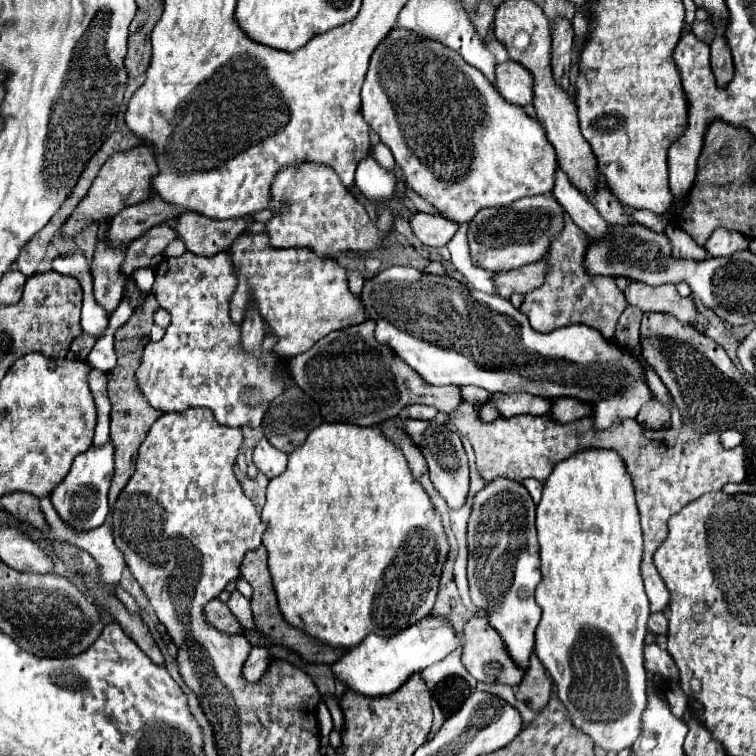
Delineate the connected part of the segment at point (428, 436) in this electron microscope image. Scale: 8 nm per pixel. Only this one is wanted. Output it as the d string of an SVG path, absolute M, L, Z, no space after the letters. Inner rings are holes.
M401 418L401 422L397 422L397 426L403 428L403 432L411 438L411 442L425 456L427 466L429 466L429 478L431 478L435 490L447 500L449 508L459 508L465 502L467 490L469 490L467 454L463 450L459 434L451 432L445 424L439 424L437 420L409 420L409 418Z

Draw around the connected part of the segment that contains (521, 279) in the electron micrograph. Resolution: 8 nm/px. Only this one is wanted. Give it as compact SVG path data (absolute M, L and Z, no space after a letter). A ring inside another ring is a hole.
M533 262L527 266L519 266L509 272L499 272L495 274L493 282L497 288L497 294L501 298L511 298L511 294L527 294L535 290L539 284L543 284L543 274L545 274L545 262Z

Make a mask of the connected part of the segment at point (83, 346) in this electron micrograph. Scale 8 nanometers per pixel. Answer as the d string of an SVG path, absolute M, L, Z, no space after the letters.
M82 332L70 346L70 351L80 360L85 360L95 345L96 338L92 335Z

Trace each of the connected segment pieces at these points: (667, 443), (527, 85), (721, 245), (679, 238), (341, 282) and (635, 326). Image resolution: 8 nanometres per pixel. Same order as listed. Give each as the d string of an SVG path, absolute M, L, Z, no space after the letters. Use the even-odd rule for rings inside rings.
M463 404L449 414L449 420L471 442L479 476L487 482L497 476L511 476L519 482L523 482L525 478L545 482L555 464L585 448L615 450L623 458L623 464L635 486L637 508L641 514L641 528L645 538L641 576L645 582L643 588L647 592L651 612L663 612L669 604L669 592L653 564L655 550L667 538L667 518L671 514L677 514L687 502L707 492L721 490L729 482L743 482L747 476L745 448L737 446L733 450L725 450L719 444L717 432L695 434L689 426L683 426L681 432L673 428L651 430L643 428L637 420L625 420L623 424L615 424L607 430L593 430L587 416L571 424L559 424L547 416L532 415L497 418L491 424L483 424L477 412L477 406Z
M507 60L497 64L497 92L511 104L525 106L531 104L531 74L517 62Z
M725 228L715 230L705 244L711 256L727 256L737 250L745 250L749 246L749 240L739 232L728 231Z
M671 224L665 230L667 238L673 244L673 254L681 256L681 258L693 258L693 260L705 260L709 254L703 246L699 246L697 242L689 242L687 234L683 234L683 230L675 230Z
M241 234L231 244L229 256L233 262L233 272L237 276L237 288L229 302L231 320L235 324L241 324L249 304L257 304L257 310L267 324L267 334L273 334L277 338L273 350L283 358L293 358L301 352L307 352L317 340L321 340L329 332L365 320L365 310L361 302L347 288L347 272L337 262L319 262L319 258L315 258L315 254L307 254L307 250L271 250L271 246L267 246L267 236L263 234Z
M627 306L625 312L621 314L617 328L615 328L615 340L629 350L639 350L639 324L641 324L643 312L639 308Z

